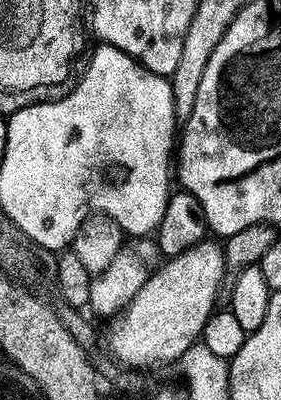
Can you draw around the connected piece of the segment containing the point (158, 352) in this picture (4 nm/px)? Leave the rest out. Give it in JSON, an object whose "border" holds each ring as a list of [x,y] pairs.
{"border":[[[202,242],[178,256],[170,256],[157,269],[150,271],[142,289],[135,294],[129,305],[120,313],[121,325],[109,332],[108,355],[126,369],[148,370],[152,364],[169,364],[178,361],[182,354],[201,339],[203,326],[213,315],[217,304],[217,291],[221,279],[227,275],[225,253],[222,245]]]}

